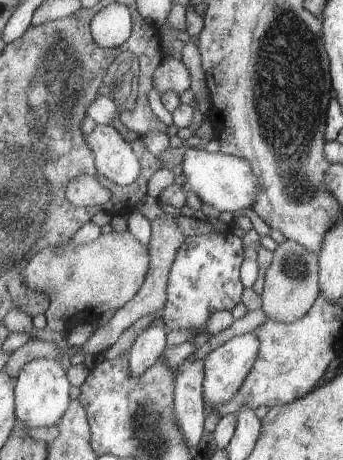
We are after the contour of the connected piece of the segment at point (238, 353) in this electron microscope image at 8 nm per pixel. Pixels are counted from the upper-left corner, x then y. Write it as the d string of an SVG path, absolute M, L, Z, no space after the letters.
M253 331L228 340L207 355L204 360L206 368L204 392L207 409L229 402L241 390L243 383L246 382L251 370L253 370L255 361L259 358L260 348L261 340L259 340L258 333Z

